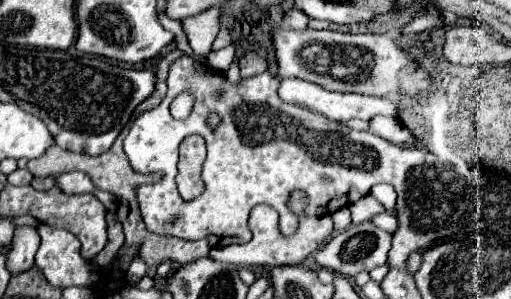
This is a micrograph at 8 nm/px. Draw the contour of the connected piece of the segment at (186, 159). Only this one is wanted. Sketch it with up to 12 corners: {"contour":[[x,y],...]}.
{"contour":[[202,136],[182,140],[176,186],[184,202],[204,192]]}

